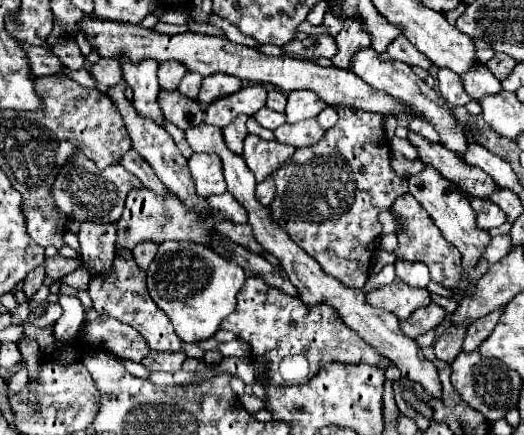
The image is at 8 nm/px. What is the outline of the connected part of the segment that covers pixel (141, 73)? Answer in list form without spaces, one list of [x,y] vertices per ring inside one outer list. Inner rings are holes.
[[[119,56],[117,58],[123,68],[123,80],[133,90],[133,106],[139,114],[145,114],[145,118],[151,118],[153,122],[161,124],[163,114],[157,104],[159,94],[159,82],[157,82],[157,68],[159,62],[153,60],[141,60],[133,64],[129,58]]]

